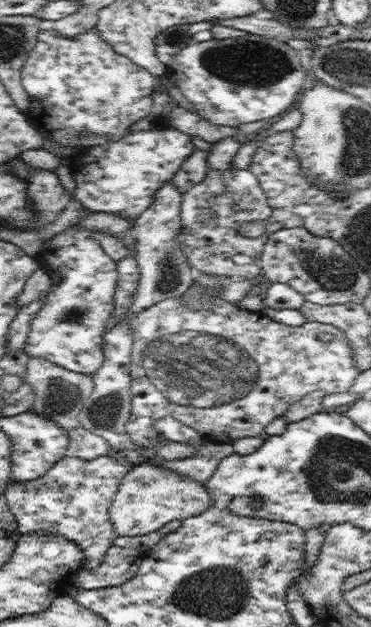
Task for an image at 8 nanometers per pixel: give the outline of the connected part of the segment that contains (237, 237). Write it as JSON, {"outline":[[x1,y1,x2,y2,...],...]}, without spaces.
{"outline":[[211,169,201,183,182,193,182,230,176,239,180,249,191,263,194,280,199,274,209,273,221,277,241,276,261,281,261,255,268,236,282,226,269,223,266,233,257,238,239,234,240,226,253,220,268,220,272,208,258,178,249,170]]}

